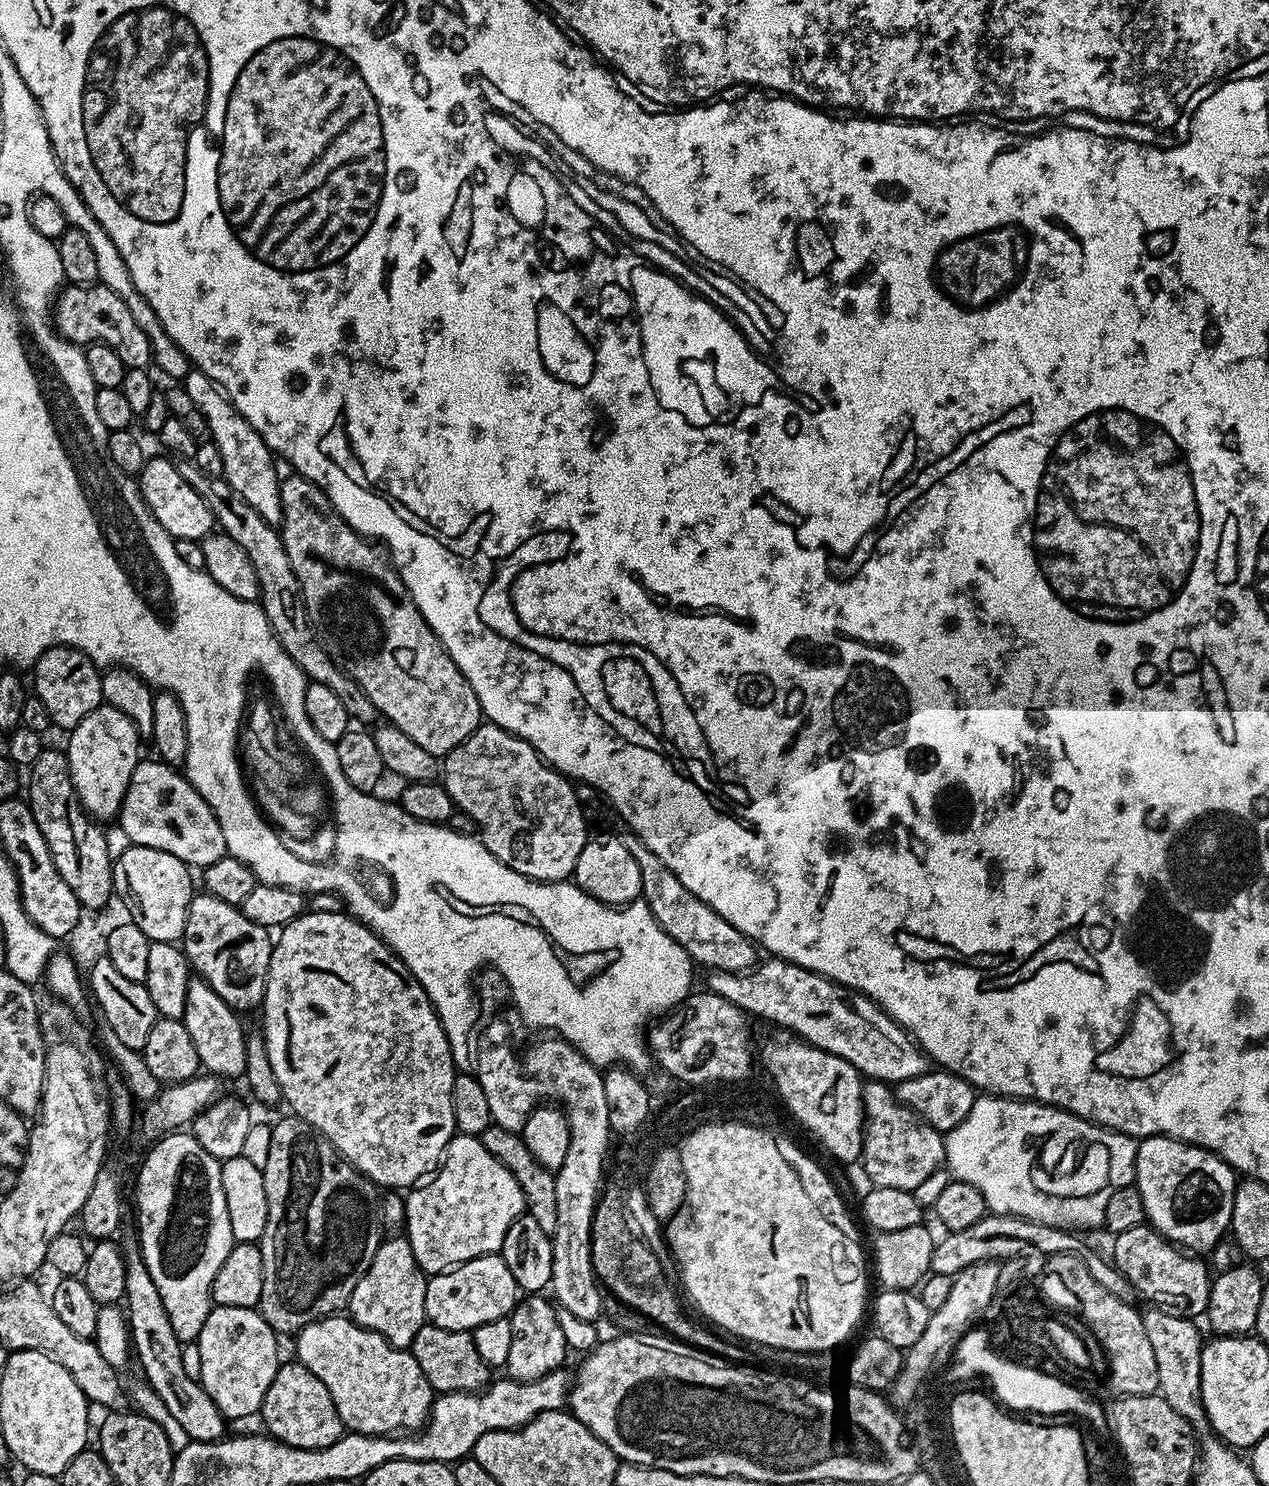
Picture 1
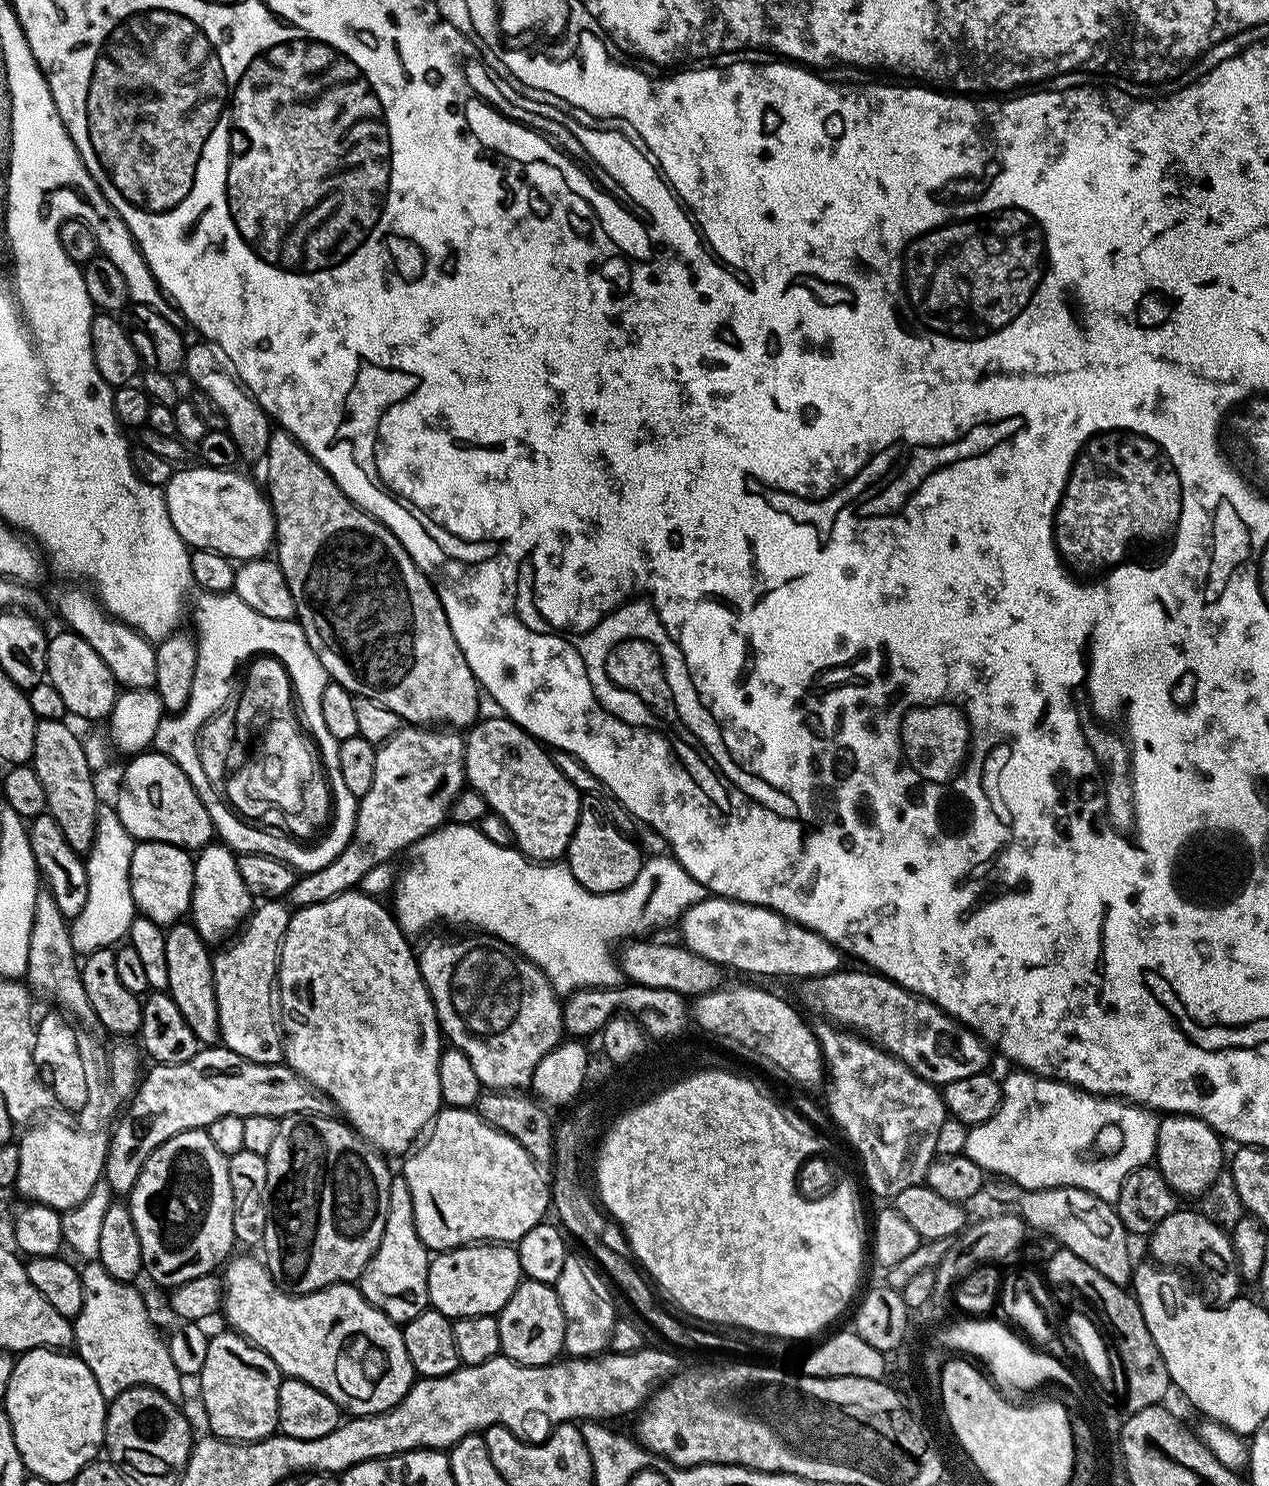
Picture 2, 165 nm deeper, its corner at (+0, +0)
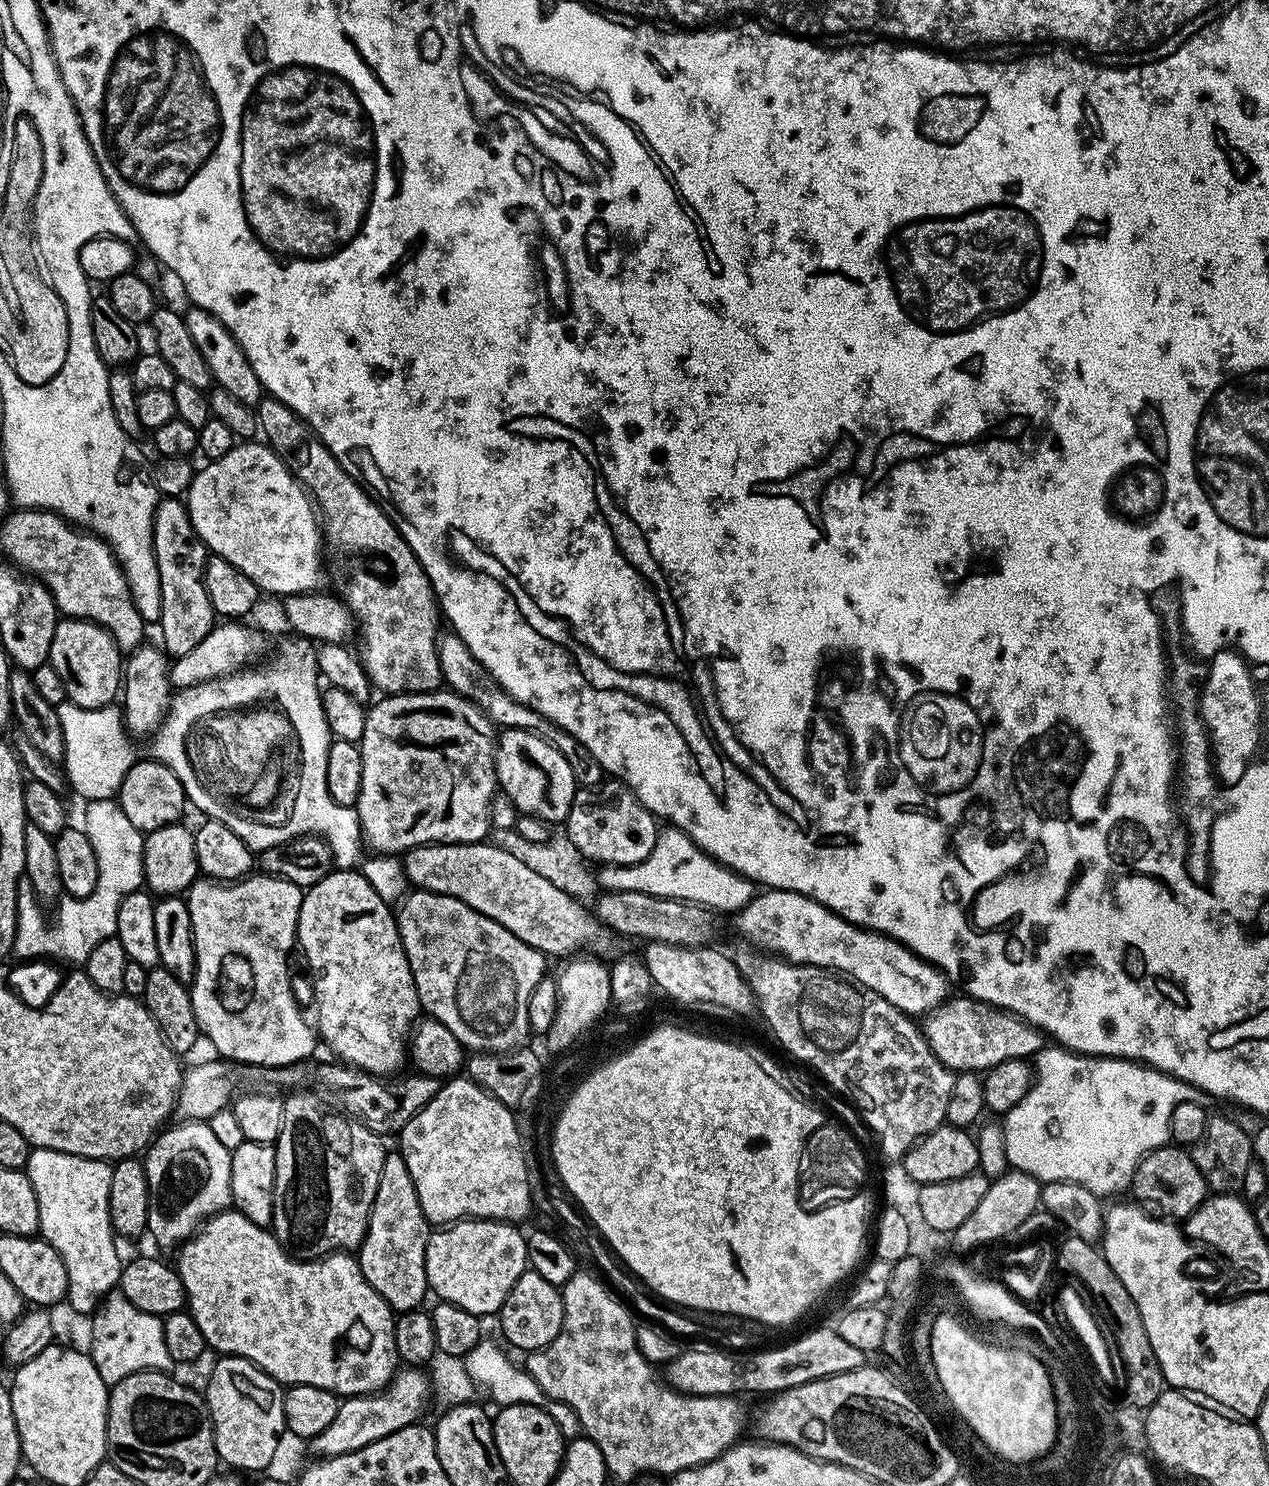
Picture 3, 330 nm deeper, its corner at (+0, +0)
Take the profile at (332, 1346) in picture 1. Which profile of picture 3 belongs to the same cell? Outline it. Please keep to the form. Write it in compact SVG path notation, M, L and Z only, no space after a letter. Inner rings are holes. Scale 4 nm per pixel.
M225 1210L204 1221L191 1240L184 1241L178 1249L180 1257L174 1260L174 1267L182 1278L182 1286L186 1297L187 1311L192 1313L194 1322L198 1322L198 1330L202 1330L202 1338L209 1349L216 1354L226 1356L244 1356L257 1364L266 1374L270 1374L282 1386L301 1384L302 1386L318 1386L322 1390L330 1390L337 1397L367 1396L380 1389L392 1380L398 1371L398 1357L394 1346L394 1326L396 1316L394 1310L376 1293L374 1286L366 1282L360 1269L360 1261L355 1255L346 1252L331 1252L329 1256L321 1256L319 1260L298 1260L288 1255L277 1242L268 1228L250 1222L241 1212Z

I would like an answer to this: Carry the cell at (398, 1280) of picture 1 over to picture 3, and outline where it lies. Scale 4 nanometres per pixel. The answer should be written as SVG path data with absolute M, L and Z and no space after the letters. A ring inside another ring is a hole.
M389 1151L382 1162L382 1178L378 1178L378 1194L374 1194L358 1259L366 1282L370 1282L376 1293L397 1313L419 1309L424 1295L429 1295L426 1278L429 1235L430 1225L422 1214L418 1190L414 1190L414 1178L410 1178L410 1170L406 1170L406 1162L399 1151Z

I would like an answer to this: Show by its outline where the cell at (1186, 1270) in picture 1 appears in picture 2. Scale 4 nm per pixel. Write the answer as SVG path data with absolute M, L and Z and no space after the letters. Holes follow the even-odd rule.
M1177 1207L1174 1214L1162 1218L1158 1226L1147 1237L1146 1243L1152 1251L1151 1259L1161 1266L1167 1266L1173 1270L1185 1270L1184 1268L1196 1268L1200 1263L1212 1268L1216 1275L1216 1284L1220 1287L1221 1305L1234 1302L1241 1295L1242 1281L1240 1270L1236 1267L1236 1255L1232 1245L1231 1235L1225 1229L1220 1228L1210 1218L1206 1218L1199 1210Z

